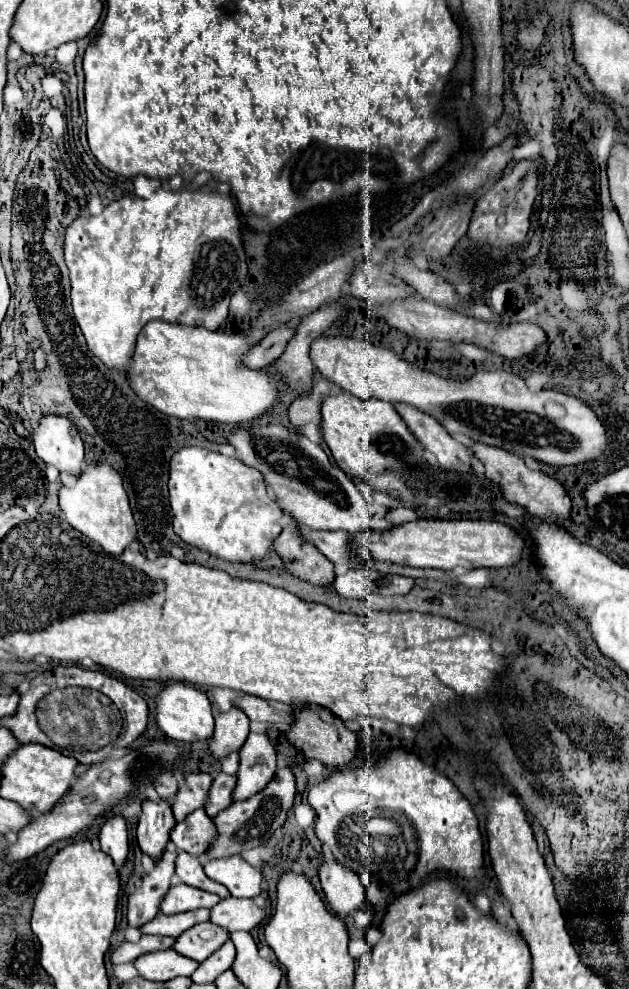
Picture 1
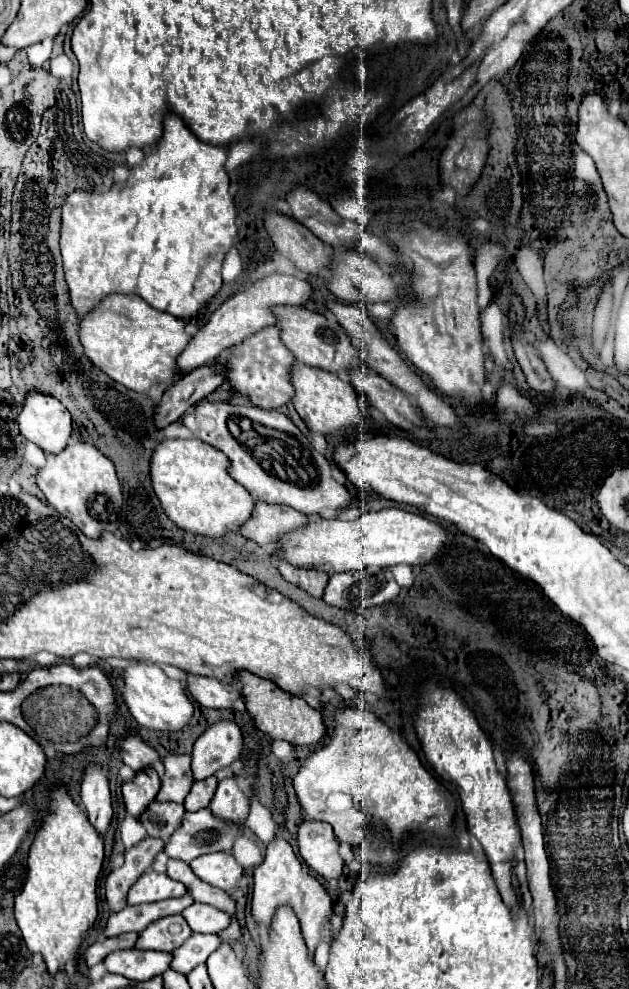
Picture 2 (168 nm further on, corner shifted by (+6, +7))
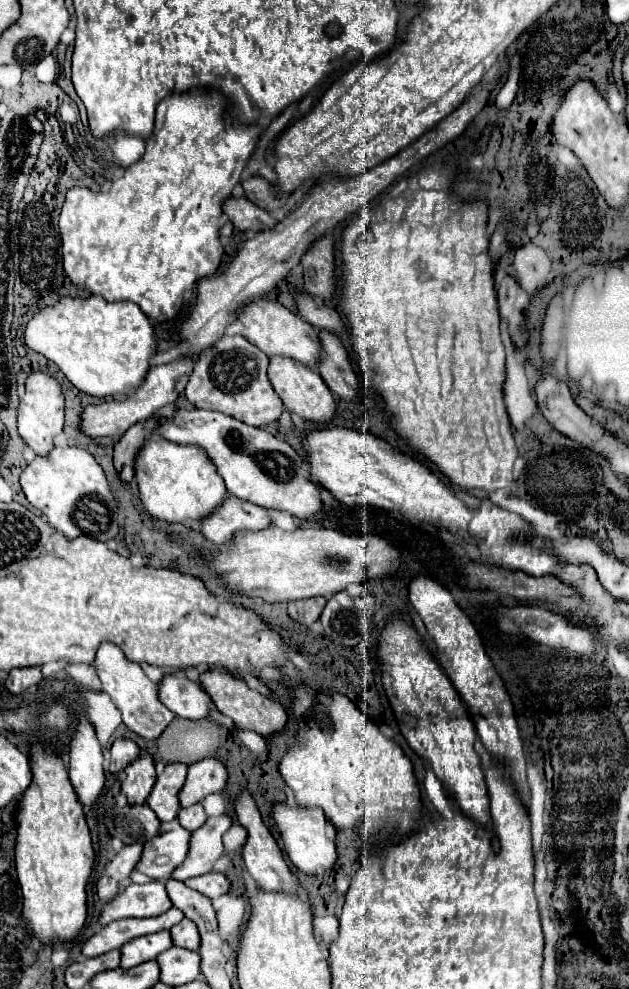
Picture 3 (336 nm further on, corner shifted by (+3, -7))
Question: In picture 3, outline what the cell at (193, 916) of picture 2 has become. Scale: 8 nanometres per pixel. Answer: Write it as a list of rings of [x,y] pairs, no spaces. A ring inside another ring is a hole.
[[[183,918],[181,924],[173,926],[171,928],[171,936],[173,936],[173,944],[181,946],[181,948],[199,950],[199,946],[201,946],[199,930],[197,930],[197,926],[189,918]]]

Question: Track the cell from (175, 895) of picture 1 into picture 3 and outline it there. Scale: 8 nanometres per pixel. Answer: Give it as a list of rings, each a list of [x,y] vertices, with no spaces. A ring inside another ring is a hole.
[[[151,880],[147,884],[129,884],[115,900],[105,904],[99,922],[107,926],[111,920],[159,916],[171,906],[173,902],[169,900],[163,882]]]

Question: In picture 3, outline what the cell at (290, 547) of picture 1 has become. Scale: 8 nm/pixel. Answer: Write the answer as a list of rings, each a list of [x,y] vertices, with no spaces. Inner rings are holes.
[[[315,596],[315,598],[307,598],[307,600],[291,600],[287,602],[289,608],[289,616],[305,626],[311,626],[313,622],[319,620],[323,608],[325,608],[325,598],[323,596]]]

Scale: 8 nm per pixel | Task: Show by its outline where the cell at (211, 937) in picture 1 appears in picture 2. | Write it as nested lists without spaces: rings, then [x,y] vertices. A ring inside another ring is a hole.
[[[180,914],[158,918],[146,930],[138,934],[138,942],[134,948],[138,950],[162,950],[172,952],[174,948],[182,946],[182,942],[190,936],[190,928]]]

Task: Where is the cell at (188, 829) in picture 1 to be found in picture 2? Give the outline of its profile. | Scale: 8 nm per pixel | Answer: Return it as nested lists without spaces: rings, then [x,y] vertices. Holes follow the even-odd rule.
[[[150,802],[150,806],[138,816],[140,824],[146,828],[148,836],[166,840],[178,826],[184,816],[184,806],[174,802]]]

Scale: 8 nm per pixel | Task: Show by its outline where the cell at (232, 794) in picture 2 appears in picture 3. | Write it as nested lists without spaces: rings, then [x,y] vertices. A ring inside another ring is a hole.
[[[221,814],[217,818],[209,818],[199,830],[195,830],[189,856],[185,864],[181,864],[177,872],[173,872],[171,878],[187,880],[213,870],[213,864],[225,854],[223,834],[231,828],[231,824],[233,824],[233,818],[229,814]]]

